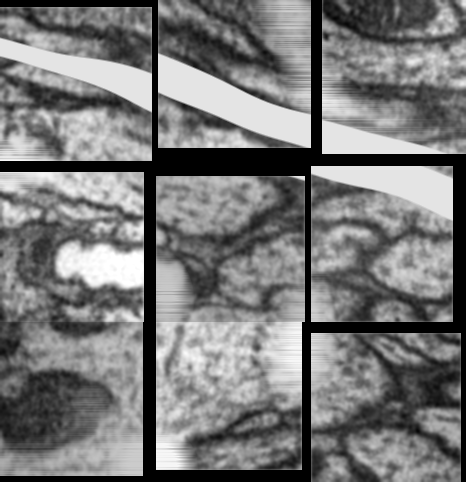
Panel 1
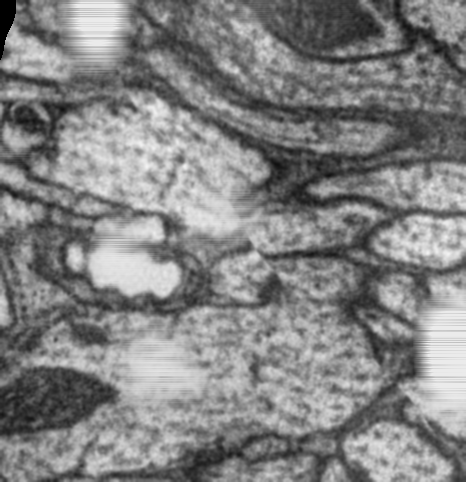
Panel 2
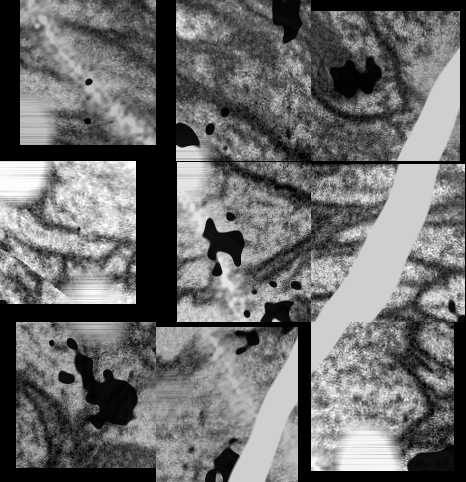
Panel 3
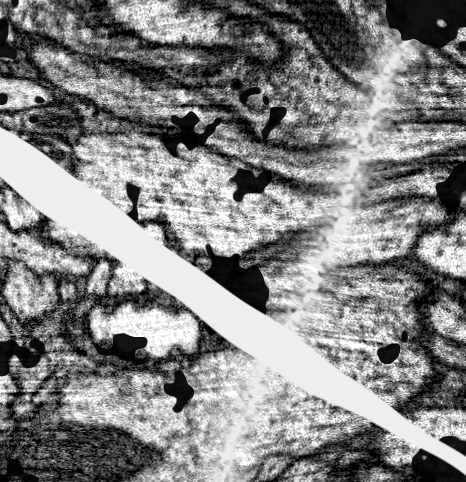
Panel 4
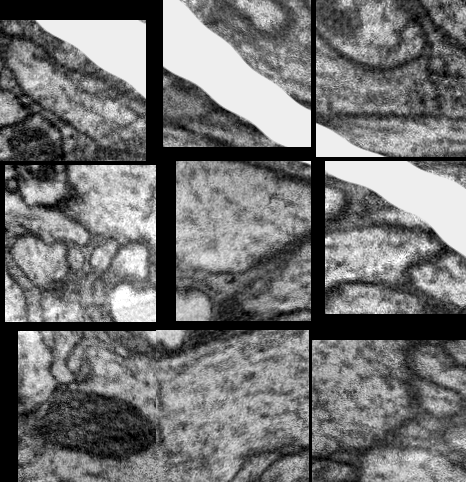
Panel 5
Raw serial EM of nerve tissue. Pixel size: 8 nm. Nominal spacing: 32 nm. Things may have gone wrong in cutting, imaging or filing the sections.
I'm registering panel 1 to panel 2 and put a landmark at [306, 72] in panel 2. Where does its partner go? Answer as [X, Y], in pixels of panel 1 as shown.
[370, 54]

